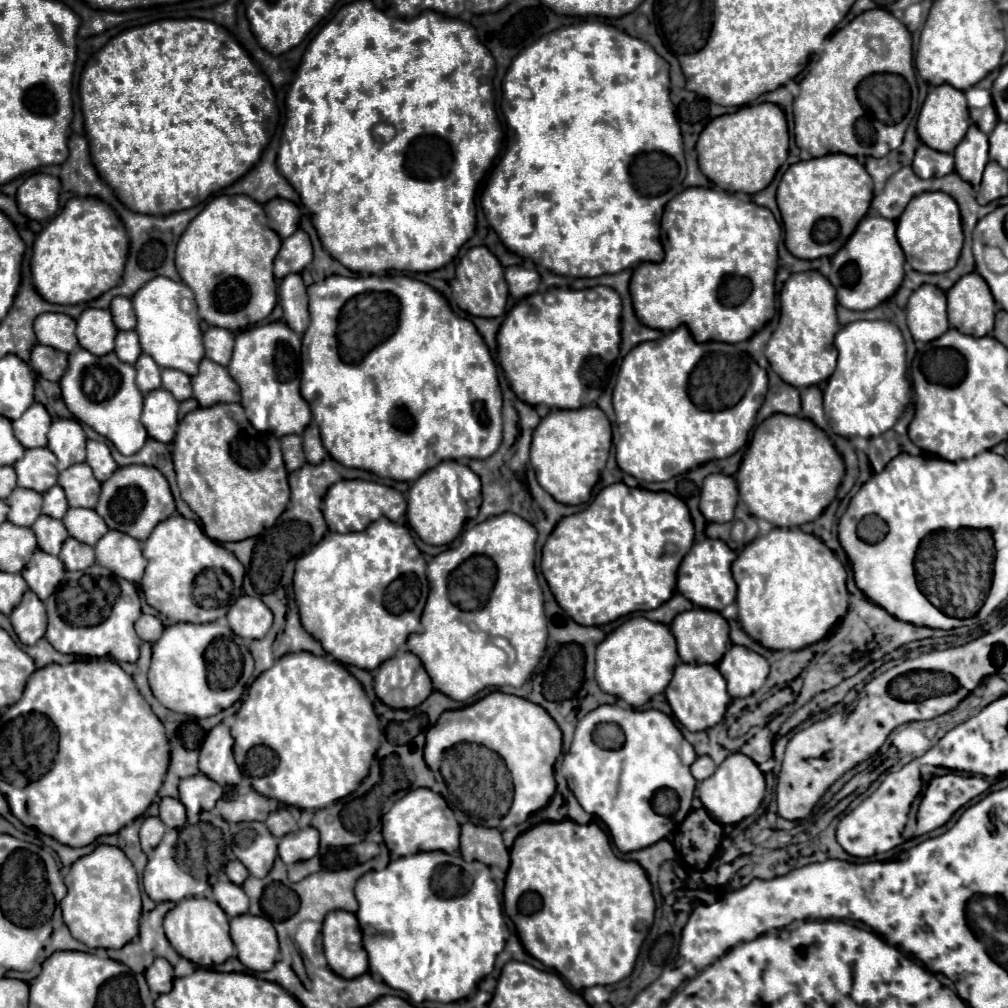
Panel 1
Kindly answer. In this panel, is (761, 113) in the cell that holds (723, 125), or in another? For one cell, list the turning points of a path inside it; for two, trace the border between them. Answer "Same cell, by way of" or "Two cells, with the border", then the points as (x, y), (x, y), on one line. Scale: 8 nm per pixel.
Same cell, by way of (743, 118)

